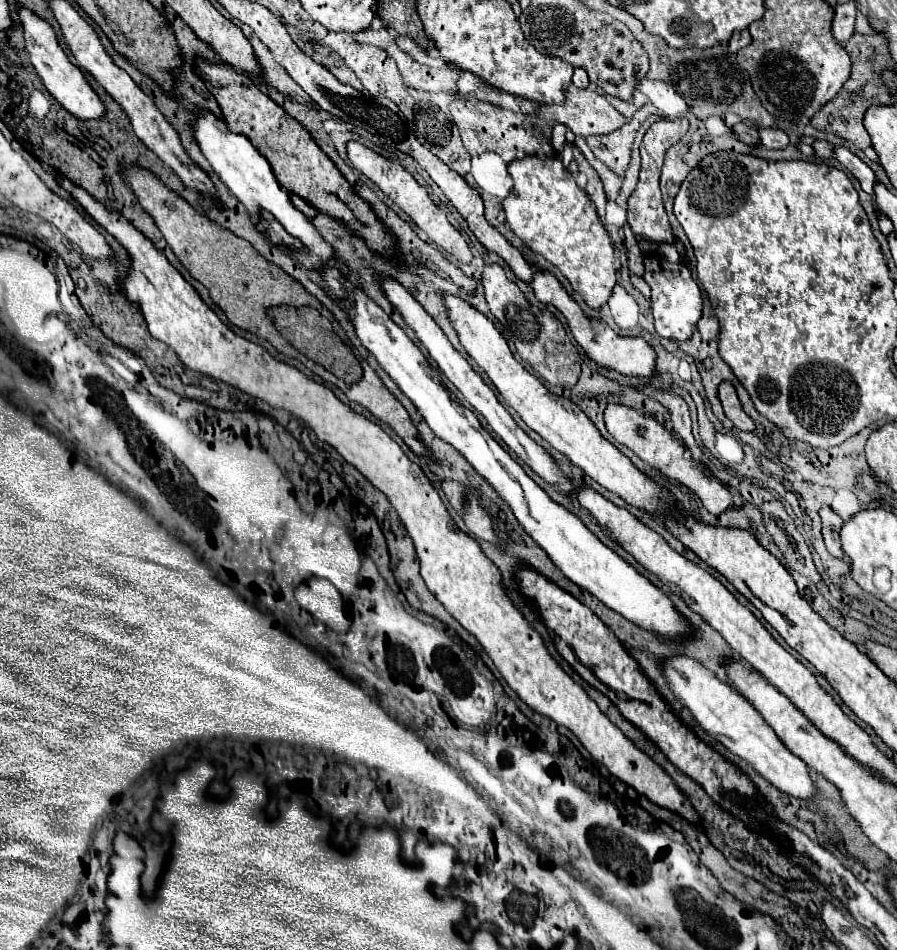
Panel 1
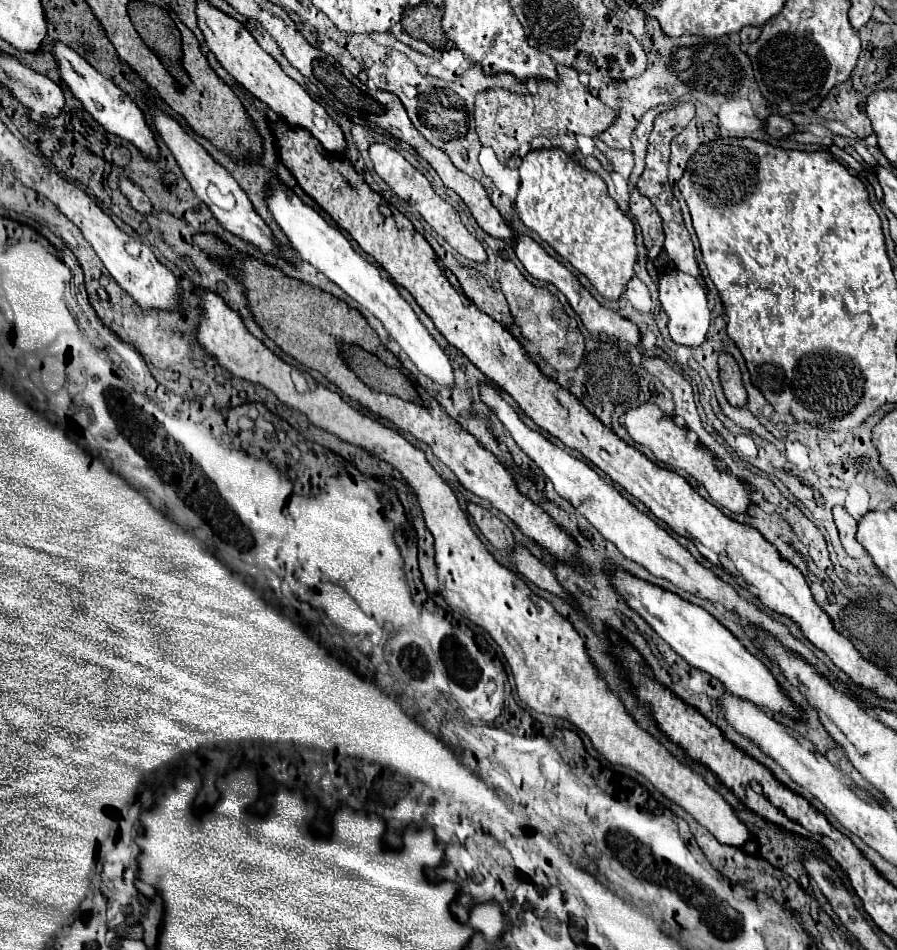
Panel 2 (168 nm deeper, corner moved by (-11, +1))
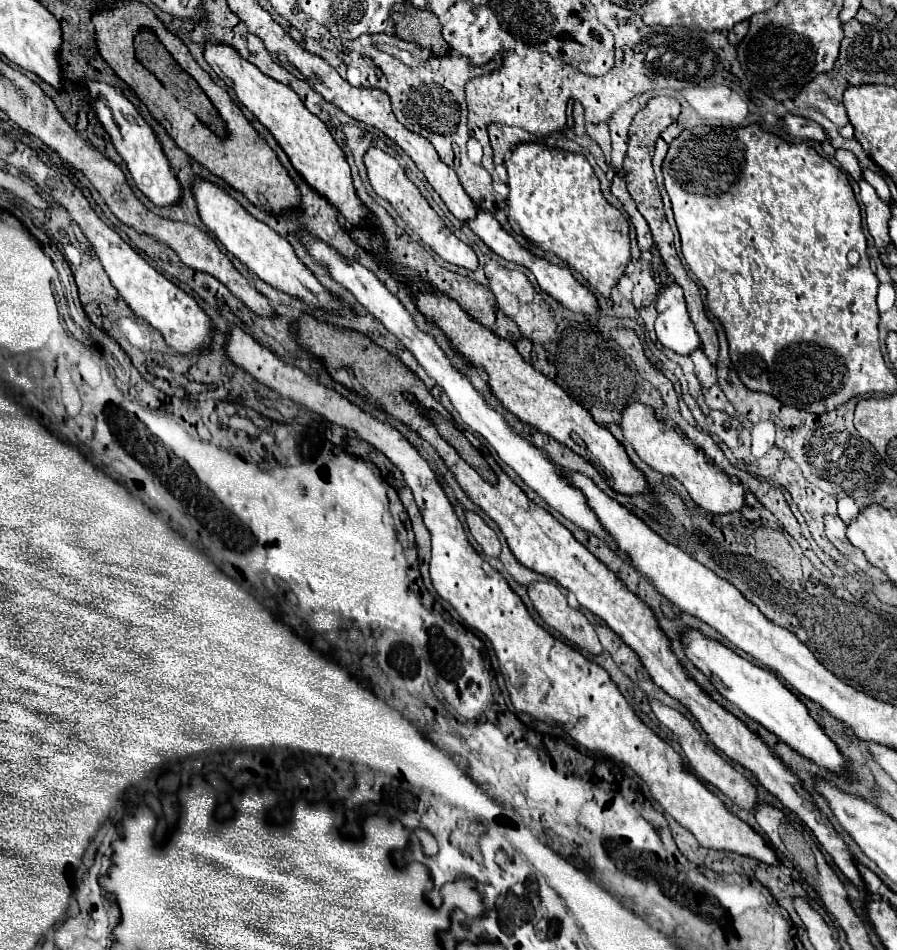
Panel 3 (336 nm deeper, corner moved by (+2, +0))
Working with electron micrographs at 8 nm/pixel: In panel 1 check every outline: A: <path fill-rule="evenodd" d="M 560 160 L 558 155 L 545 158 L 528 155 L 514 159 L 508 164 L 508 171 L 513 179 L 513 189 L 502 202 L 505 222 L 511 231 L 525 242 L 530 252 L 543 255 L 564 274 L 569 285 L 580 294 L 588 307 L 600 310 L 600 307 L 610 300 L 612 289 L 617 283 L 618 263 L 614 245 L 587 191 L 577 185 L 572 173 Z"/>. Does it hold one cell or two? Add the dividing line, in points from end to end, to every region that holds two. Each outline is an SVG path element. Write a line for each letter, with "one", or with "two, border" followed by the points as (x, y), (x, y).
A: one

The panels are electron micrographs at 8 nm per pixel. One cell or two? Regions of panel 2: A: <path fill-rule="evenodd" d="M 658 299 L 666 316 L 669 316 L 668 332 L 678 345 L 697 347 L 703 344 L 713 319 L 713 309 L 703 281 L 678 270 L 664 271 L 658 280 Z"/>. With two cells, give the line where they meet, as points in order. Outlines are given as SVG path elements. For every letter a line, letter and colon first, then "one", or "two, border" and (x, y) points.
A: one

